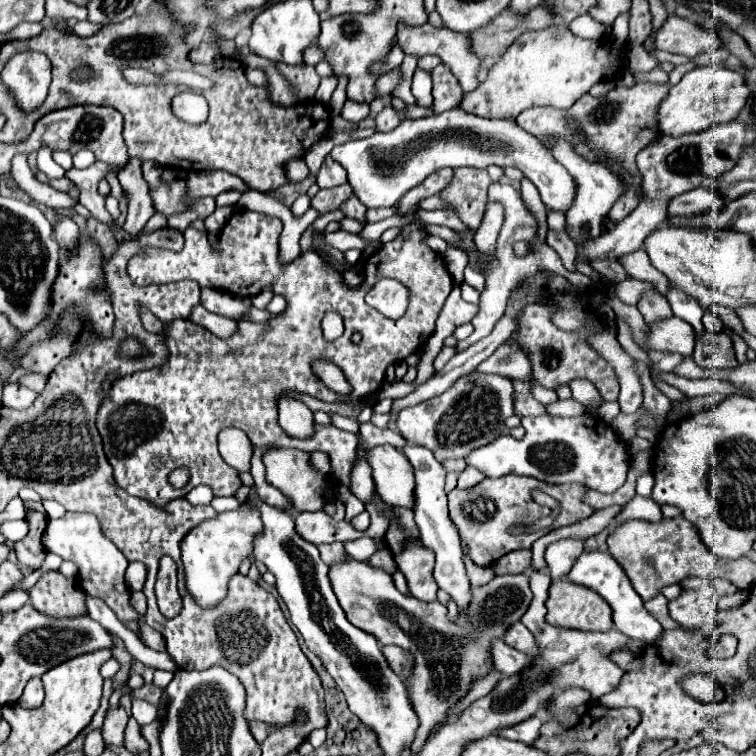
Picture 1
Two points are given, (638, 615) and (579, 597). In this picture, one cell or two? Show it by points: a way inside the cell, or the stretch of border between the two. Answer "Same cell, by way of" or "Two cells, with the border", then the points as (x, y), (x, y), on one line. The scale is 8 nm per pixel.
Two cells, with the border (567, 578), (569, 583), (581, 584), (581, 587), (591, 588), (594, 592), (600, 593), (600, 596), (611, 606), (614, 628)

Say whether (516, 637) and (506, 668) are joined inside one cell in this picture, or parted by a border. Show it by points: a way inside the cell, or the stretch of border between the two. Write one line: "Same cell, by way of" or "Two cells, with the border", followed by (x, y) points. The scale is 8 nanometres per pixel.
Two cells, with the border (503, 639), (503, 641), (506, 644), (508, 644), (509, 647), (515, 648), (517, 651), (526, 653), (528, 656), (531, 656), (532, 658)

